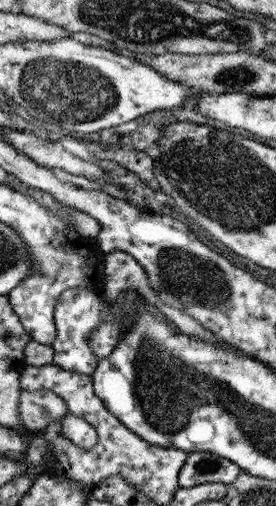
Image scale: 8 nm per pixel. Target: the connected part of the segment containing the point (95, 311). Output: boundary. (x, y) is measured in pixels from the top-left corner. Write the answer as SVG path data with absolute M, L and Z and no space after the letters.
M73 287L64 290L55 307L55 323L57 328L56 341L51 347L55 350L51 364L65 368L65 371L81 372L83 375L92 375L96 371L97 357L89 343L89 333L105 321L111 311L109 305L105 305L105 298L99 295L96 289L87 287Z

